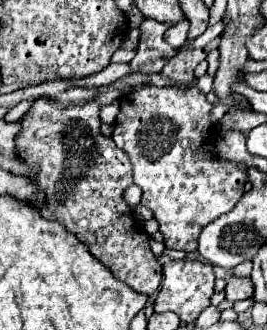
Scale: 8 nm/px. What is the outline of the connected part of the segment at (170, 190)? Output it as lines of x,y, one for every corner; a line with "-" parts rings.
146,85
124,93
120,99
120,113
114,123
112,139
122,151
130,155
130,161
134,165
134,183
142,189
142,205
152,209
154,219
160,223
164,245
168,249
180,249
186,253
196,251
202,229
220,215
228,213
244,193
244,181
248,177
246,165
236,165
218,159
216,149
208,151
206,143
212,146
217,140
212,138
214,133
208,133
210,109
212,105
206,101
206,95
198,87
182,89

